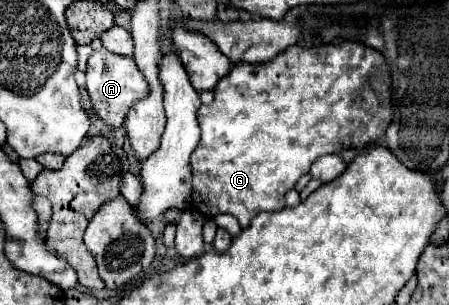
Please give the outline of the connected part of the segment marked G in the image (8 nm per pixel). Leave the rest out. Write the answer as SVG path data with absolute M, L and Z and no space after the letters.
M356 41L312 49L294 45L266 63L236 63L232 71L218 81L214 101L202 105L196 117L202 139L192 153L190 207L204 217L230 213L244 229L260 211L284 209L286 191L310 171L318 157L350 147L366 149L382 139L392 119L388 63L382 53Z

